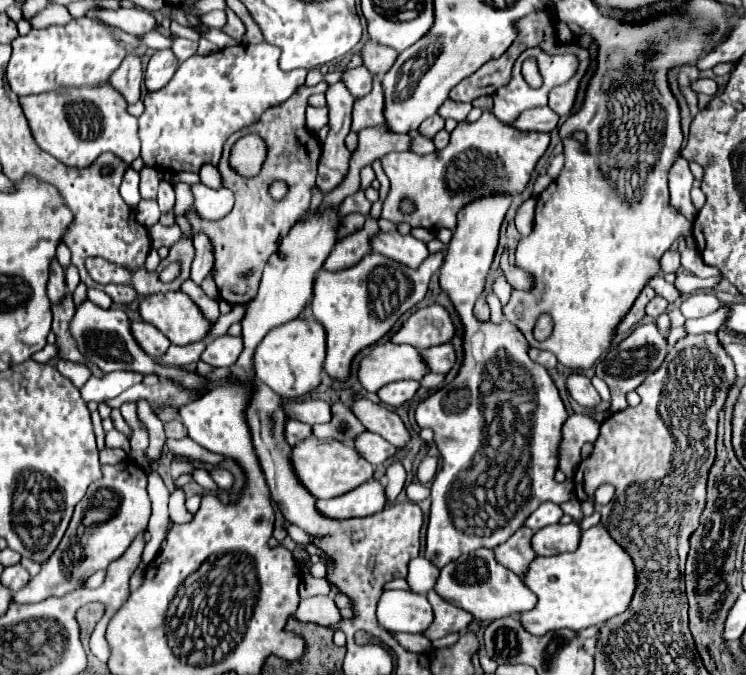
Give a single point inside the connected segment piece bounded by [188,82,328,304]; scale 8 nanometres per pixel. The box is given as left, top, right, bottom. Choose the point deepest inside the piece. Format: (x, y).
(245, 239)

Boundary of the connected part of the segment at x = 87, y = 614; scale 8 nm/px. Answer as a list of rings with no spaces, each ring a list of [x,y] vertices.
[[[92,602],[92,604],[86,604],[78,610],[76,614],[76,620],[80,622],[80,636],[82,636],[82,642],[84,642],[84,648],[88,648],[88,640],[90,640],[90,634],[94,630],[94,626],[98,624],[98,620],[102,618],[104,614],[104,604],[100,602]]]

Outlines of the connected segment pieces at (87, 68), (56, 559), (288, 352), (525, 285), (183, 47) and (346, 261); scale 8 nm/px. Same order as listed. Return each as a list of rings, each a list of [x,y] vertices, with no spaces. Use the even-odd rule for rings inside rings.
[[[78,18],[64,26],[48,26],[44,30],[30,30],[26,36],[12,40],[12,58],[6,70],[8,84],[18,96],[54,92],[58,88],[102,86],[118,70],[126,56],[126,32],[90,18]]]
[[[132,458],[116,466],[102,466],[104,476],[88,488],[86,496],[76,506],[62,542],[52,556],[42,562],[42,570],[14,594],[14,602],[40,602],[44,598],[66,596],[82,588],[88,576],[108,568],[108,564],[118,560],[128,550],[132,540],[146,530],[150,518],[150,498],[146,492],[148,480],[146,472],[130,460]],[[92,518],[110,520],[92,526]]]
[[[296,318],[292,322],[278,326],[276,330],[270,330],[264,336],[264,340],[254,352],[252,370],[256,378],[268,384],[278,396],[282,396],[284,400],[294,400],[312,392],[320,384],[324,350],[326,350],[324,328],[314,318],[312,322],[304,322],[304,318]]]
[[[505,249],[501,255],[500,267],[502,272],[504,272],[504,276],[508,278],[508,282],[512,284],[512,288],[518,288],[518,290],[528,290],[528,288],[532,288],[532,278],[530,278],[524,270],[508,264],[507,249]]]
[[[176,38],[176,40],[172,42],[172,52],[176,54],[176,58],[178,58],[180,62],[188,60],[190,56],[194,56],[194,54],[196,54],[196,48],[198,48],[198,42],[192,42],[192,40]]]
[[[366,218],[366,224],[362,230],[342,238],[336,242],[336,246],[332,248],[328,260],[324,262],[324,270],[330,270],[330,272],[338,272],[338,270],[346,270],[346,268],[352,268],[354,264],[358,264],[366,254],[372,252],[372,246],[370,246],[370,238],[374,238],[374,234],[380,232],[378,228],[378,220],[374,218]]]

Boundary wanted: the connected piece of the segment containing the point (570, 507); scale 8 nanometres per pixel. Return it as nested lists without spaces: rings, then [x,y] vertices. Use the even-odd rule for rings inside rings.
[[[572,498],[572,500],[564,502],[560,508],[562,508],[566,514],[570,514],[572,518],[576,518],[578,522],[584,518],[584,514],[582,514],[582,508],[580,508],[580,502],[578,502],[576,498]]]

